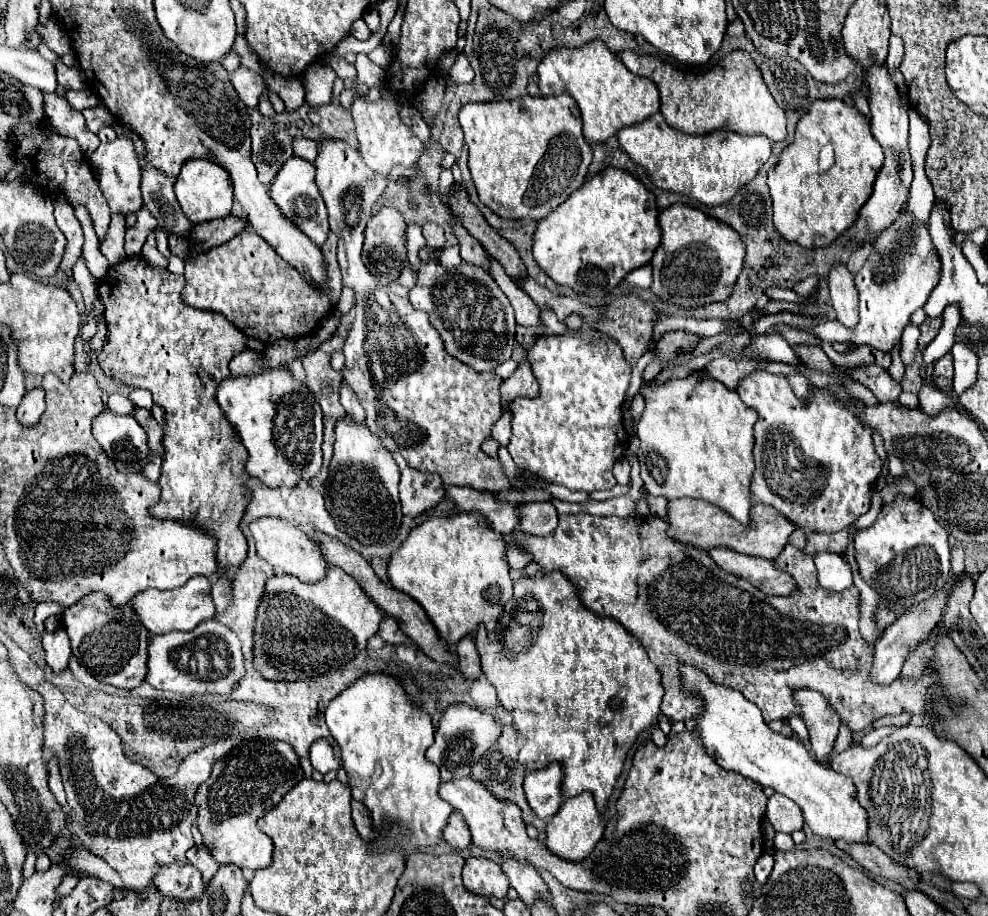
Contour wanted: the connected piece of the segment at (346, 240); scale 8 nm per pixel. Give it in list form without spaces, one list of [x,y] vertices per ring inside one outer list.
[[[322,140],[320,154],[314,166],[316,184],[330,216],[330,230],[338,236],[338,262],[342,270],[342,284],[352,288],[356,298],[356,318],[344,342],[346,364],[342,368],[342,376],[358,394],[358,400],[366,410],[366,424],[376,436],[380,436],[382,444],[390,452],[400,452],[406,458],[408,466],[422,472],[440,474],[446,486],[468,484],[492,492],[506,490],[508,478],[504,476],[498,458],[490,458],[480,450],[480,444],[492,434],[494,424],[502,416],[500,376],[496,376],[494,372],[476,372],[458,358],[450,356],[444,350],[440,334],[428,324],[428,314],[412,308],[408,298],[400,298],[394,292],[380,292],[380,282],[362,262],[364,228],[376,208],[378,196],[382,194],[386,180],[364,164],[358,150],[350,148],[340,140]]]

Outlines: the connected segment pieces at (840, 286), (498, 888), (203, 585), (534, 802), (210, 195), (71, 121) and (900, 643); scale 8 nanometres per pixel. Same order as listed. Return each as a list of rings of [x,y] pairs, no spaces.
[[[834,264],[828,274],[830,300],[836,320],[848,328],[858,324],[858,290],[854,288],[854,274],[846,268],[846,264]]]
[[[468,858],[462,870],[462,878],[466,888],[480,896],[504,898],[510,884],[502,868],[490,858]]]
[[[204,576],[190,578],[182,588],[172,588],[172,590],[150,588],[146,592],[140,592],[138,596],[134,596],[132,606],[150,634],[166,634],[172,630],[188,632],[188,630],[194,630],[200,622],[214,618],[216,614],[214,600],[210,596],[210,582]]]
[[[558,762],[534,770],[524,778],[526,800],[540,818],[554,816],[564,800],[562,796],[562,766]]]
[[[190,158],[182,166],[182,172],[174,184],[176,198],[188,216],[190,222],[200,224],[216,218],[224,218],[232,210],[232,180],[230,174],[216,162],[210,162],[206,158]]]
[[[44,92],[44,112],[50,128],[62,136],[78,140],[86,156],[90,156],[98,148],[100,138],[88,132],[88,128],[84,126],[82,112],[74,110],[64,96],[58,96],[56,92],[50,92],[50,94]]]
[[[950,580],[944,584],[944,588],[932,596],[926,602],[918,602],[912,608],[904,610],[904,614],[886,628],[884,636],[876,642],[876,654],[874,654],[874,666],[870,670],[870,678],[878,684],[890,684],[900,676],[902,664],[906,662],[906,658],[910,656],[910,652],[932,632],[932,628],[938,624],[938,620],[942,620],[944,612],[946,612],[946,600],[948,600],[948,592],[950,592]]]

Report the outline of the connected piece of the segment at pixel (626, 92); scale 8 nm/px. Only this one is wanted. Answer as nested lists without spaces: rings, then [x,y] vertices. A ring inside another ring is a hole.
[[[592,40],[578,48],[556,48],[546,52],[538,64],[538,86],[542,96],[556,96],[568,92],[576,98],[582,122],[584,136],[592,142],[604,142],[614,136],[620,128],[632,126],[646,120],[660,110],[660,92],[656,84],[644,76],[634,76],[622,64],[622,60],[608,50],[602,40]]]

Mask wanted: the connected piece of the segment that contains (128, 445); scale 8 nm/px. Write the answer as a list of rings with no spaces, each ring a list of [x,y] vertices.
[[[104,410],[94,418],[92,434],[120,472],[142,472],[150,450],[146,446],[146,432],[134,420],[134,416],[120,416],[116,412]]]

